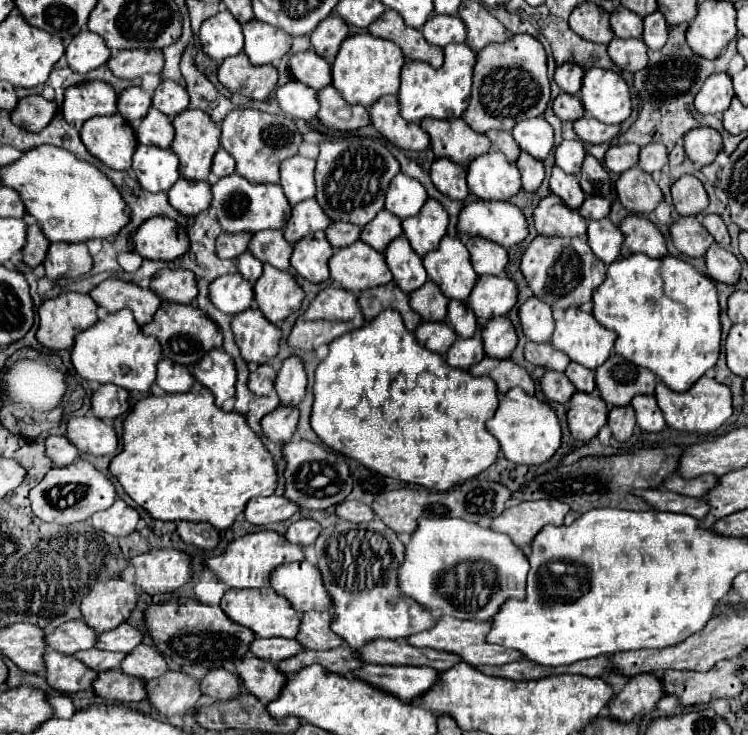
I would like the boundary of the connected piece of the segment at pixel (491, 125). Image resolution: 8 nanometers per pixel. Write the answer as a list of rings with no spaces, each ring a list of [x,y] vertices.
[[[514,34],[508,38],[508,42],[492,44],[478,52],[470,106],[462,118],[474,132],[482,132],[482,134],[488,130],[508,130],[510,132],[520,120],[542,116],[548,102],[550,102],[550,80],[548,80],[548,72],[546,72],[544,46],[530,34]]]

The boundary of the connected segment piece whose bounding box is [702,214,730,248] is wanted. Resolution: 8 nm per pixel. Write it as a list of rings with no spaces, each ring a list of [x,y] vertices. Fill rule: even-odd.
[[[708,214],[702,224],[704,224],[704,228],[714,236],[714,240],[716,240],[718,244],[722,244],[722,246],[728,248],[728,244],[730,244],[730,234],[728,234],[728,228],[726,228],[724,220],[722,220],[718,214]]]

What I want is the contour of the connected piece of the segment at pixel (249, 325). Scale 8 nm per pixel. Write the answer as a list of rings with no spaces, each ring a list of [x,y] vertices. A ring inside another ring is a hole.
[[[258,308],[232,316],[232,332],[246,362],[268,364],[278,354],[282,330],[274,326]]]

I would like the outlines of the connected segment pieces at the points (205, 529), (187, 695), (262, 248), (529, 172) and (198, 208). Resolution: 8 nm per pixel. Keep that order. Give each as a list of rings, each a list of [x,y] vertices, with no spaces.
[[[178,522],[178,534],[186,544],[202,550],[214,550],[218,544],[218,530],[204,522]]]
[[[166,672],[156,680],[148,680],[146,694],[148,702],[166,718],[192,710],[202,696],[198,680],[184,672]]]
[[[282,230],[256,232],[250,240],[248,250],[264,264],[272,264],[278,270],[288,270],[290,268],[292,244],[286,242]]]
[[[522,152],[516,166],[522,174],[522,188],[526,192],[536,192],[538,186],[542,184],[542,180],[544,180],[544,164],[540,160],[532,158],[530,154]]]
[[[180,178],[168,190],[168,198],[170,198],[170,204],[176,210],[180,210],[182,214],[196,216],[196,214],[204,212],[206,208],[210,208],[212,192],[210,192],[208,182],[192,182],[192,180]]]

